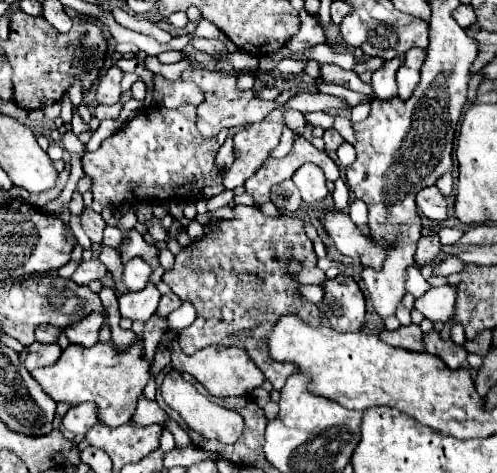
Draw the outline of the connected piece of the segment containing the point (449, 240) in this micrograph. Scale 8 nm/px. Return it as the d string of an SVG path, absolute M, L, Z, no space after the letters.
M444 227L438 231L438 235L442 245L452 245L459 241L463 232L455 228Z

